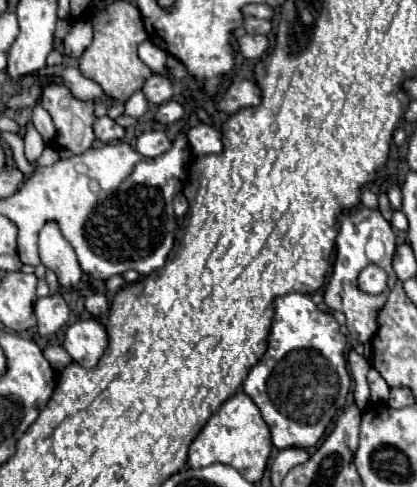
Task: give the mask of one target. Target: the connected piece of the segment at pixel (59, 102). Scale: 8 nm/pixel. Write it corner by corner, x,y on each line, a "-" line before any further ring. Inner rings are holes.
49,83
45,85
45,91
41,95
41,105
53,117
59,133
57,143
61,147
69,147
73,153
79,155
93,145
93,103
75,99
65,85

